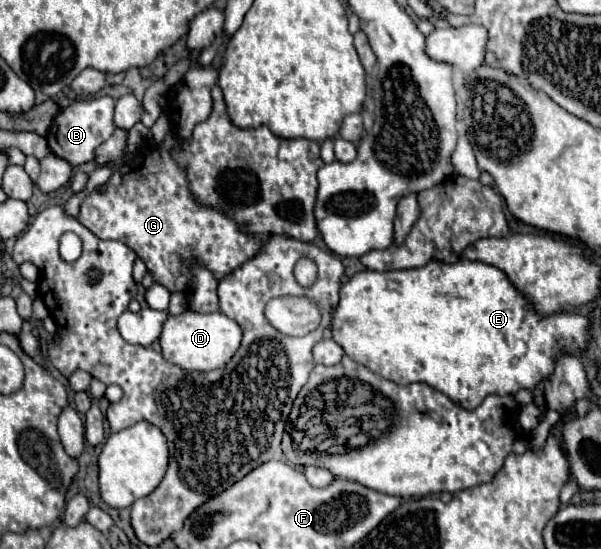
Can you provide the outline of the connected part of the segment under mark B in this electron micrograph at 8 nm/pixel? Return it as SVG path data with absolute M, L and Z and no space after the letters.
M108 95L94 97L94 99L84 99L84 101L74 101L72 105L64 107L54 119L52 127L48 129L48 147L54 155L62 157L68 161L72 167L84 165L88 161L94 161L96 149L112 135L114 131L114 99Z

